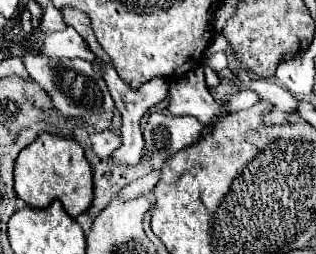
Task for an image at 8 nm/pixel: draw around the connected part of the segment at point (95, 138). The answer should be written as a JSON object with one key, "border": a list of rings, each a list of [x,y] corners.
{"border":[[[104,130],[104,132],[96,132],[90,136],[90,150],[92,150],[92,156],[104,160],[108,156],[112,156],[112,152],[120,146],[120,138],[114,136],[110,130]]]}

